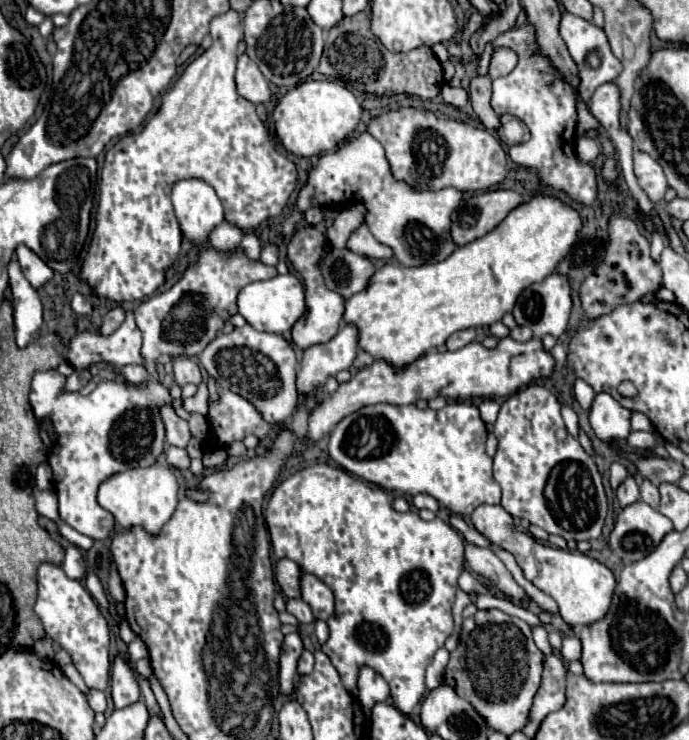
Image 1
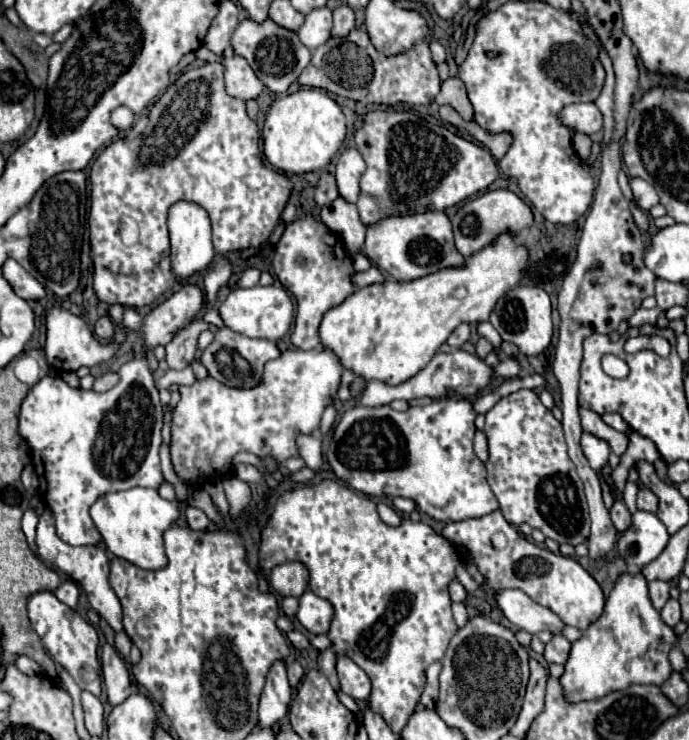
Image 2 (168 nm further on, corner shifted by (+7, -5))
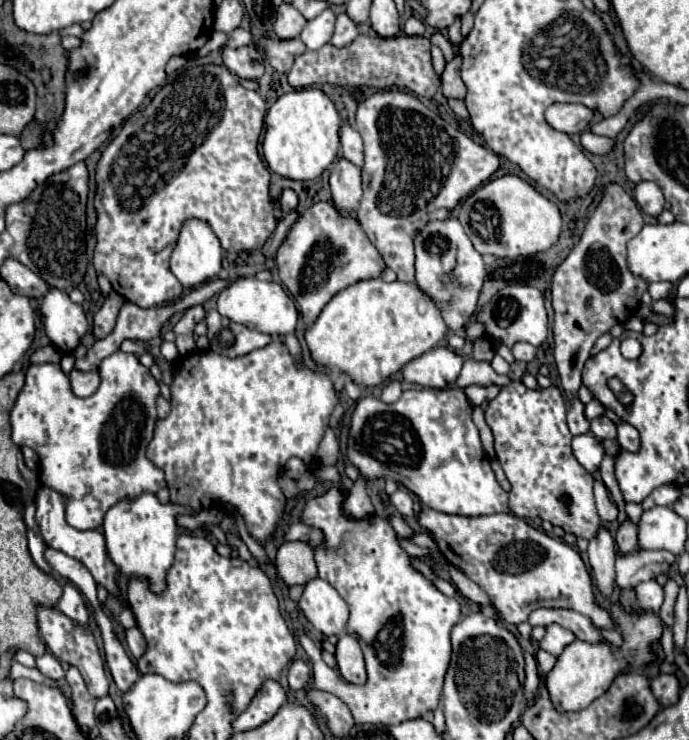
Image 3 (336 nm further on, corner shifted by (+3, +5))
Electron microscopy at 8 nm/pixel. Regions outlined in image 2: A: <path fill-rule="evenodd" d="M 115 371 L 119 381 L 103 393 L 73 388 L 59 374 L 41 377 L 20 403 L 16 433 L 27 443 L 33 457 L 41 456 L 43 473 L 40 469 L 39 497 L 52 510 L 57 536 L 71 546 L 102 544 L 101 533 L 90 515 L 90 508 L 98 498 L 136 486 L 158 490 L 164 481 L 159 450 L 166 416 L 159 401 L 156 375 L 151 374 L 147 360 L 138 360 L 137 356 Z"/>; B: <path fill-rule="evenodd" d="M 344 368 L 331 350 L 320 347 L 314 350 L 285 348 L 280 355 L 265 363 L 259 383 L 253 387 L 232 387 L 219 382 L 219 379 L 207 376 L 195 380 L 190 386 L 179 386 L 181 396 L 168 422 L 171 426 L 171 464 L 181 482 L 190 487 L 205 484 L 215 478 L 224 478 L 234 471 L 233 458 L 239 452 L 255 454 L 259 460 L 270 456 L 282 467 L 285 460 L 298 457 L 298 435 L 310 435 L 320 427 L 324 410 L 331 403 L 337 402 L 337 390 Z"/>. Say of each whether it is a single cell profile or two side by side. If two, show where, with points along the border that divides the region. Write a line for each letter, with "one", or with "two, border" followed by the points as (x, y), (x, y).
A: one
B: one

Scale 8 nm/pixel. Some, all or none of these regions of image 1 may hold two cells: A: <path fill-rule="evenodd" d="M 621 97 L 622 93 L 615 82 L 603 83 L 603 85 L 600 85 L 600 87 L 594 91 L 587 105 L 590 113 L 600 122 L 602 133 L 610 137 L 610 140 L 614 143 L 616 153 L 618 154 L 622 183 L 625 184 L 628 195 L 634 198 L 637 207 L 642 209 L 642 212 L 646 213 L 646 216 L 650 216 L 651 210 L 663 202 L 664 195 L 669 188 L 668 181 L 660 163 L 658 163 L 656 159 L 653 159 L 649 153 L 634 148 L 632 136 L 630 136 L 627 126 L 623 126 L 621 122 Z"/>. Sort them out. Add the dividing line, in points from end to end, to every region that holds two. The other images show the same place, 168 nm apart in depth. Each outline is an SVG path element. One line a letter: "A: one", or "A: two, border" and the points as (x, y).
A: two, border (635, 149), (632, 152), (633, 173), (638, 184), (656, 205)

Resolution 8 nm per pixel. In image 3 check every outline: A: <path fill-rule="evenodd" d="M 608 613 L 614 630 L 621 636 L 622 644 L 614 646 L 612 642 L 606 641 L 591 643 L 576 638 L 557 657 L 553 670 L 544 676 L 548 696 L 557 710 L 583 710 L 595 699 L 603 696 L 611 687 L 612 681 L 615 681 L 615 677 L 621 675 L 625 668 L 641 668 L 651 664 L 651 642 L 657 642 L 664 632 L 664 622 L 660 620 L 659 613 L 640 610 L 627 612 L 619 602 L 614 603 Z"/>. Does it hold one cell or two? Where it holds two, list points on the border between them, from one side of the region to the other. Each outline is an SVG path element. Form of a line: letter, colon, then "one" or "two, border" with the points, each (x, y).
A: one

